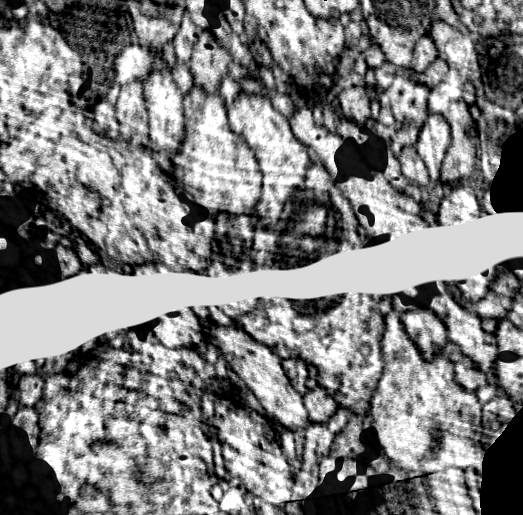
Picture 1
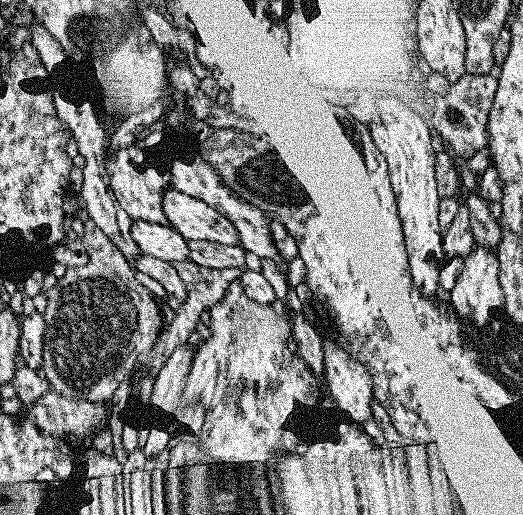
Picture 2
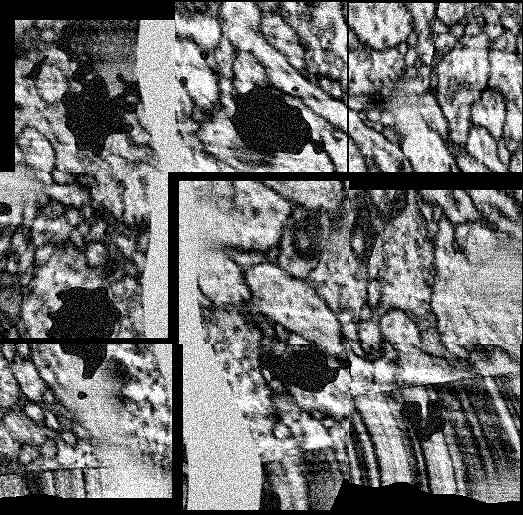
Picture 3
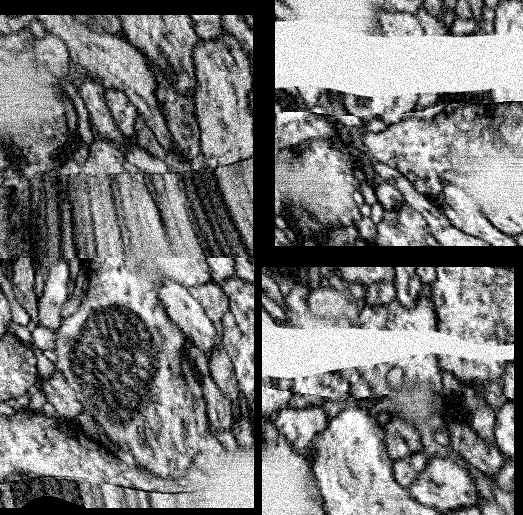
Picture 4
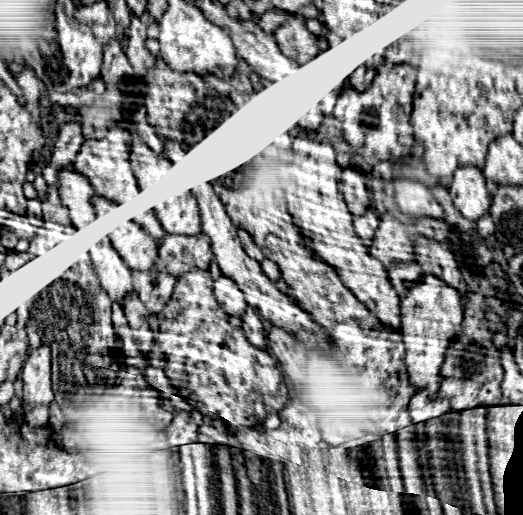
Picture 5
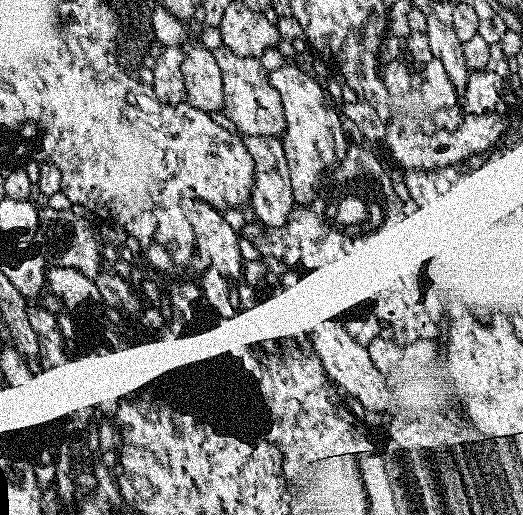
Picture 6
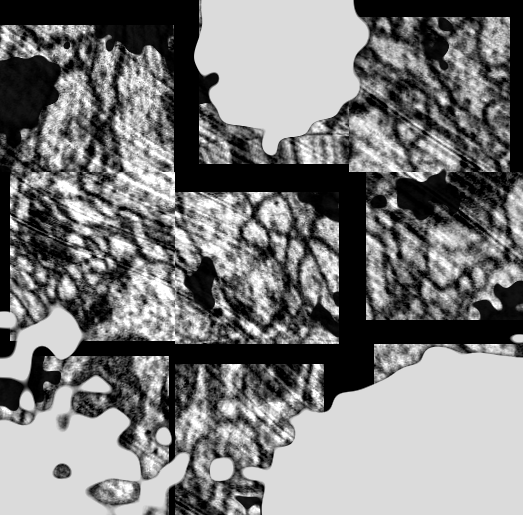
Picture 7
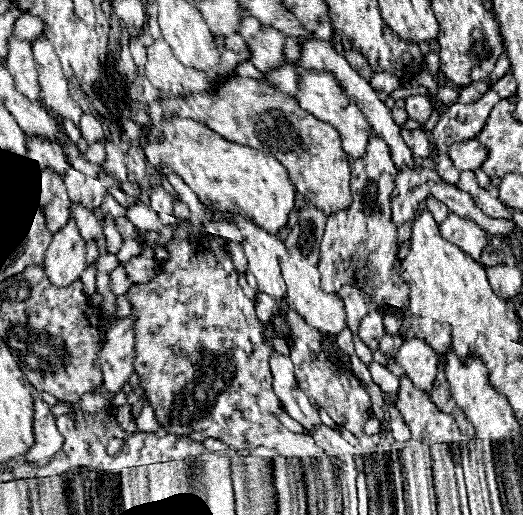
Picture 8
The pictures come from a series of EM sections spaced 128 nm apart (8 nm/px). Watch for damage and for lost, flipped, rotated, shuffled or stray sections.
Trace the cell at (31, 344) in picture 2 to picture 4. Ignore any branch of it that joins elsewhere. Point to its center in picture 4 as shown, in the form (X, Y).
(62, 397)

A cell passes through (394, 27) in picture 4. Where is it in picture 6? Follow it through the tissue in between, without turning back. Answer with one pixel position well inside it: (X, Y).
(170, 87)

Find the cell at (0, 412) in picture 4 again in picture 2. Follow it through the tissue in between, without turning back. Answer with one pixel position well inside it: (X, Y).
(29, 386)

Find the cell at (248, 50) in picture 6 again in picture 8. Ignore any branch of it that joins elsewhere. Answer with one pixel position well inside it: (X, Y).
(266, 38)

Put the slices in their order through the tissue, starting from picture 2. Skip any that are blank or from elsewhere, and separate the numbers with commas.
2, 5, 4, 7, 8, 3, 1, 6

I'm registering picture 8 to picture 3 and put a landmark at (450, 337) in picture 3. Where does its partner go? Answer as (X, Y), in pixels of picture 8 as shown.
(466, 366)

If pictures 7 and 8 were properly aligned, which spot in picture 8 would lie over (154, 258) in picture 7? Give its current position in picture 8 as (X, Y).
(187, 201)

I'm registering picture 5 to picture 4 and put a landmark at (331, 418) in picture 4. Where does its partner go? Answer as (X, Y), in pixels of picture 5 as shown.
(300, 157)

